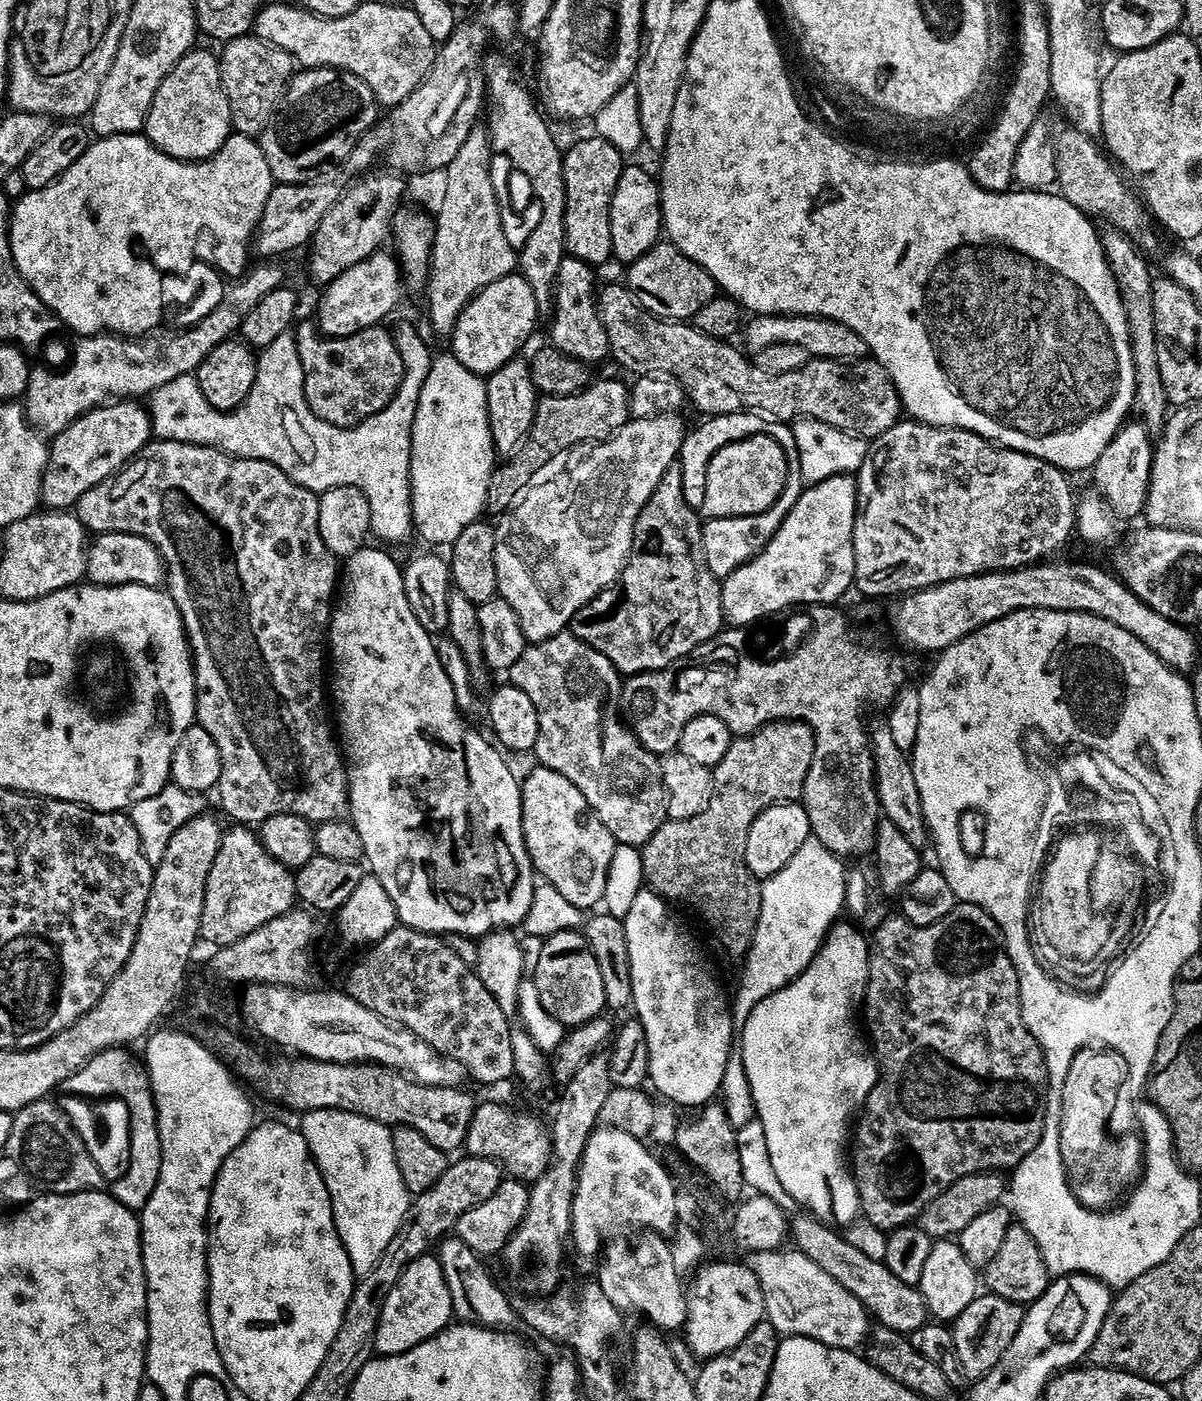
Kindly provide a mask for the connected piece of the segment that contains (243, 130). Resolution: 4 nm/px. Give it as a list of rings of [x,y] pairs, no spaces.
[[[255,34],[227,41],[223,48],[224,53],[221,51],[218,59],[222,86],[226,90],[232,111],[233,129],[242,136],[259,137],[268,124],[268,119],[284,99],[288,84],[297,71],[297,61],[282,46],[274,46],[274,42],[266,42]]]

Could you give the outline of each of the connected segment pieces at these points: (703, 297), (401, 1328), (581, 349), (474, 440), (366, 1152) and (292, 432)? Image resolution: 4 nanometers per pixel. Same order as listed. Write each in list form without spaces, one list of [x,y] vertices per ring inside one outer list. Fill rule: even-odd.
[[[669,240],[660,241],[636,259],[627,272],[627,287],[639,297],[640,304],[654,315],[668,320],[686,322],[693,319],[698,310],[702,310],[706,302],[712,301],[720,292],[713,276],[704,267],[686,258]]]
[[[435,1255],[422,1257],[408,1267],[402,1278],[390,1290],[382,1318],[376,1331],[376,1352],[381,1357],[401,1356],[418,1347],[422,1342],[434,1338],[453,1323],[452,1299],[442,1274],[442,1266]]]
[[[571,254],[565,255],[562,266],[558,270],[554,311],[550,316],[551,347],[589,366],[598,360],[607,361],[610,356],[606,326],[600,317],[598,283],[596,284],[596,276],[592,272],[595,272],[593,265],[588,264],[587,261]]]
[[[451,354],[437,355],[433,359],[432,369],[426,378],[426,386],[422,386],[422,398],[418,402],[418,414],[414,418],[414,434],[412,435],[412,522],[418,536],[420,532],[421,538],[428,543],[428,546],[455,544],[456,539],[462,534],[462,530],[466,530],[466,526],[477,523],[483,517],[480,515],[485,515],[488,506],[490,478],[494,471],[494,465],[497,463],[495,455],[497,456],[492,446],[492,431],[488,425],[488,385],[485,377],[466,370],[466,366],[462,366],[462,362],[458,362],[456,357]]]
[[[318,1110],[303,1117],[302,1131],[324,1175],[332,1202],[366,1202],[366,1186],[406,1186],[394,1158],[392,1129],[353,1112]]]
[[[291,331],[282,334],[282,338],[278,338],[278,342],[274,342],[269,348],[263,349],[259,353],[254,390],[246,398],[244,404],[233,409],[232,412],[220,412],[214,406],[210,406],[210,402],[206,402],[206,398],[202,394],[199,379],[195,375],[190,375],[174,378],[174,382],[166,382],[166,386],[162,386],[157,392],[152,393],[150,415],[152,431],[159,439],[186,442],[187,444],[209,444],[212,448],[221,448],[231,456],[265,460],[278,466],[278,470],[282,470],[300,484],[307,485],[309,483],[308,459],[311,458],[312,452],[308,449],[308,432],[318,431],[319,428],[322,428],[322,424],[316,419],[316,415],[312,413],[306,402],[300,342]]]

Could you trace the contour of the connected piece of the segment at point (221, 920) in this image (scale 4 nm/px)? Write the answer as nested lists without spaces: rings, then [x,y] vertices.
[[[232,826],[232,829],[223,833],[223,840],[217,852],[214,866],[210,870],[210,878],[206,886],[206,902],[200,923],[200,934],[203,943],[216,944],[217,949],[230,946],[246,934],[254,934],[266,922],[274,922],[274,918],[282,918],[297,907],[296,878],[293,869],[287,868],[276,859],[260,841],[259,835],[248,826]]]

